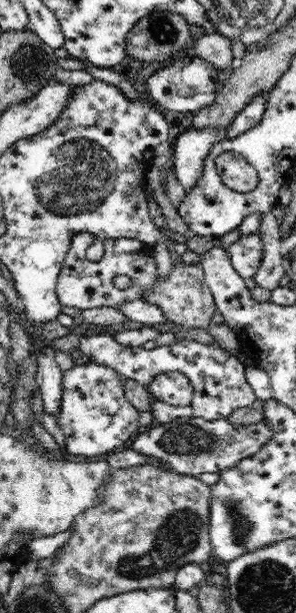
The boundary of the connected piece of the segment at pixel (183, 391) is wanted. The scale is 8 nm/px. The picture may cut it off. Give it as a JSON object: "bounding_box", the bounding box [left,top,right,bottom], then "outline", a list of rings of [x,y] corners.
{"bounding_box":[148,371,193,409],"outline":[[[178,371],[157,374],[148,385],[148,391],[155,399],[179,409],[189,405],[193,397],[191,380]]]}

